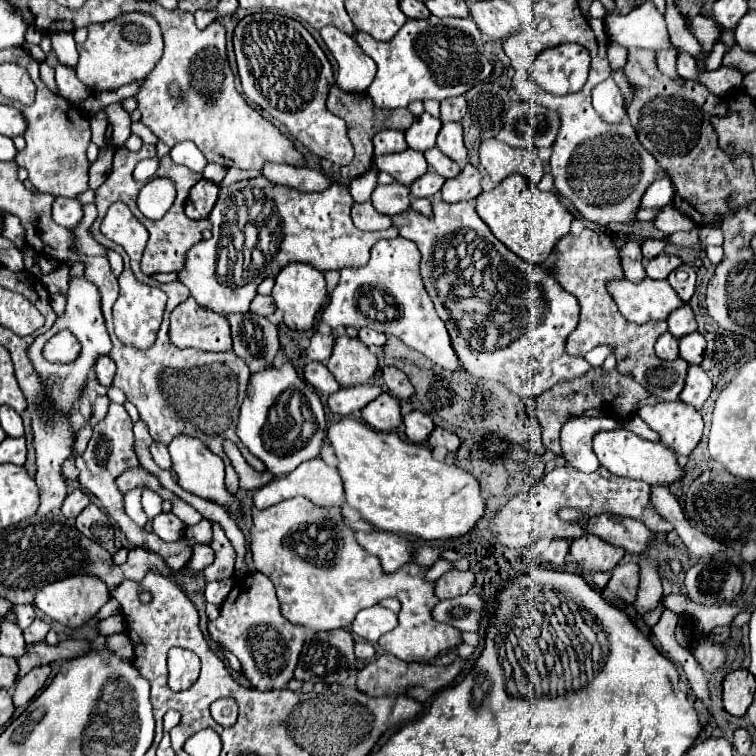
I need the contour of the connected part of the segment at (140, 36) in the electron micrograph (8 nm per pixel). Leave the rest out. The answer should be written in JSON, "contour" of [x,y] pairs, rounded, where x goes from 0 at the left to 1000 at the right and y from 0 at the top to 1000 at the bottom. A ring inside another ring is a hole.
{"contour":[[[187,15],[157,20],[144,30],[120,30],[112,57],[102,60],[104,83],[102,102],[118,120],[149,120],[168,110],[192,104],[216,70],[216,49],[210,30]]]}

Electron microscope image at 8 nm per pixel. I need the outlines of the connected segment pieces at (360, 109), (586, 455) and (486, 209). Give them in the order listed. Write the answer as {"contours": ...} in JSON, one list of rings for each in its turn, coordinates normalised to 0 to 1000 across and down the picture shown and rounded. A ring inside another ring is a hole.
{"contours":[[[[440,115],[435,120],[435,128],[433,128],[433,144],[456,157],[459,163],[459,173],[462,173],[462,184],[470,194],[470,210],[462,216],[462,221],[448,221],[438,213],[425,213],[425,221],[427,226],[438,234],[438,237],[446,237],[446,239],[459,239],[459,237],[470,237],[470,234],[478,234],[483,226],[488,226],[491,221],[491,213],[493,213],[493,179],[499,179],[501,173],[507,171],[541,171],[541,165],[549,160],[546,149],[541,144],[501,144],[493,139],[491,128],[485,123],[478,123],[478,128],[472,123],[459,123],[459,120],[451,120],[446,115]]],[[[763,552],[758,557],[750,557],[742,567],[742,594],[745,604],[753,618],[761,618],[766,623],[787,623],[792,618],[792,610],[784,599],[784,578],[790,575],[792,565],[800,567],[816,567],[821,565],[819,557],[811,554],[779,554],[779,552]]],[[[673,231],[655,250],[636,255],[631,261],[631,282],[668,327],[702,351],[724,345],[731,324],[753,308],[758,292],[755,282],[742,271],[734,255],[718,255],[710,247],[702,247],[689,231]]]]}

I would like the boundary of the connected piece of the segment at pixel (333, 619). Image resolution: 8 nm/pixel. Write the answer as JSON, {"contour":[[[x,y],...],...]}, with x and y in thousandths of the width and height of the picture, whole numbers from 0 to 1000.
{"contour":[[[388,657],[348,676],[335,671],[332,737],[340,755],[361,769],[380,821],[401,827],[414,837],[462,829],[470,811],[480,803],[525,790],[530,795],[528,827],[500,848],[509,864],[533,874],[562,877],[578,869],[581,861],[610,851],[604,832],[567,816],[581,792],[573,784],[575,774],[557,766],[562,753],[541,742],[528,755],[509,761],[501,739],[470,718],[467,700],[454,692],[451,671],[419,671],[406,657]]]}

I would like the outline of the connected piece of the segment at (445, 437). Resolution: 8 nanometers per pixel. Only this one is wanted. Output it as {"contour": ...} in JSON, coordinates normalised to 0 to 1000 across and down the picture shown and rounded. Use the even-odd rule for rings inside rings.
{"contour":[[[583,565],[573,567],[565,586],[567,586],[567,591],[589,591],[597,599],[602,599],[607,594],[607,589],[610,589],[610,583],[607,583],[607,578],[602,573],[597,573],[591,567],[583,567]]]}

